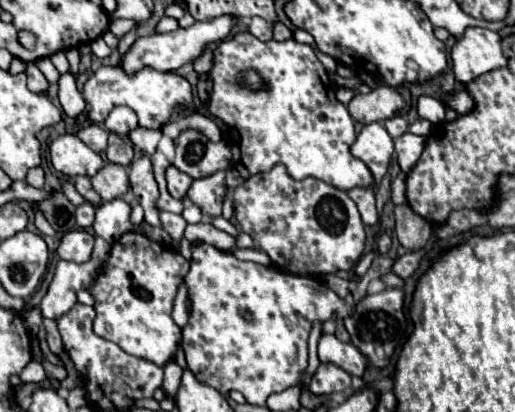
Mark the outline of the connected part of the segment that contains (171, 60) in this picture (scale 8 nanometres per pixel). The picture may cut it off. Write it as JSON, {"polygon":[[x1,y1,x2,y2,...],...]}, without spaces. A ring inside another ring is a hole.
{"polygon":[[217,17,217,19,213,19,213,21,195,23,195,25,189,27,189,29,181,29,181,27,179,27,177,31,171,31,171,33,139,37,139,39,131,45,131,49,121,57,119,65,123,67,123,71,125,71,127,75,135,75,135,73,139,73,139,71,145,69,145,67,151,67,151,69,161,71,161,73,177,71,181,65,185,65,185,63,193,61,195,57,199,57,205,45,223,41,223,39,229,35,229,31,231,31,231,23,233,23,231,17]]}

